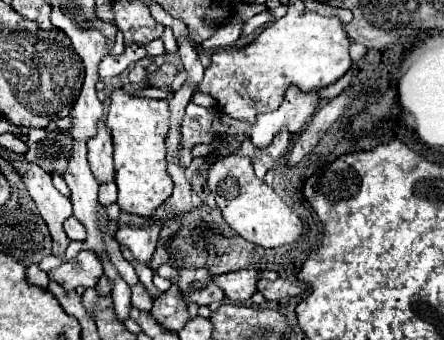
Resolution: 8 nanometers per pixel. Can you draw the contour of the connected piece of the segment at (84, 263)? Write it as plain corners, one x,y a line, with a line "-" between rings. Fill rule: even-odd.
79,252
73,260
47,272
51,282
61,284
65,290
75,290
79,286
93,288
103,274
103,266
93,252

